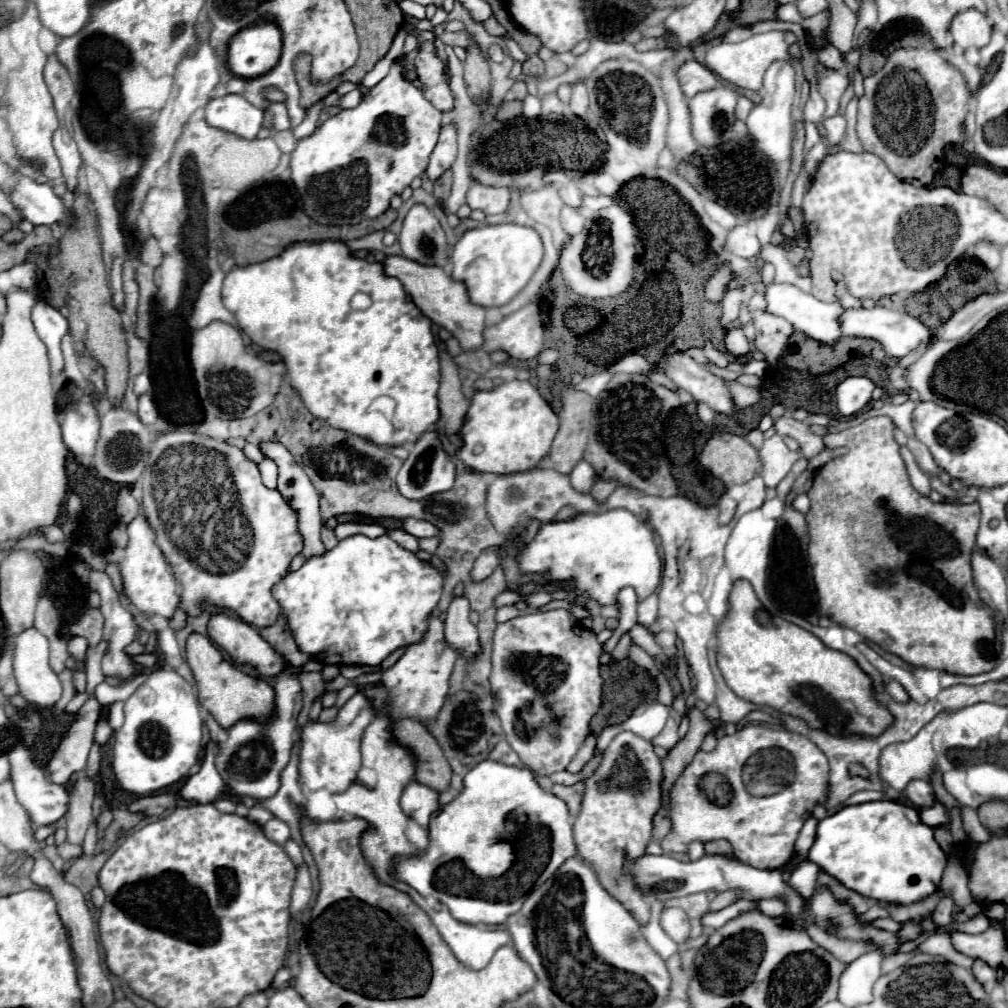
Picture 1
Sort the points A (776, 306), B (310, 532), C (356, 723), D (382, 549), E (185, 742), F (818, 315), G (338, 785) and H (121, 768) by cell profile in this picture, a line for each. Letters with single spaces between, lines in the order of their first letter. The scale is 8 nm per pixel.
A F
B
C G
D
E H

